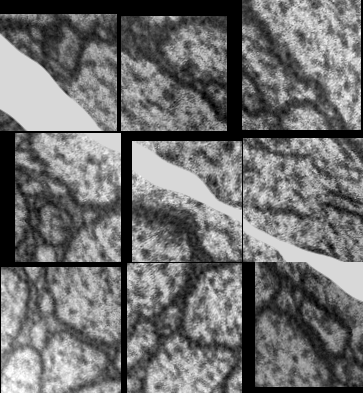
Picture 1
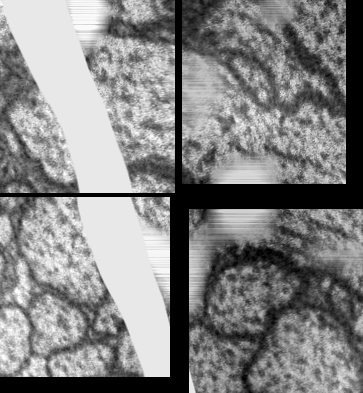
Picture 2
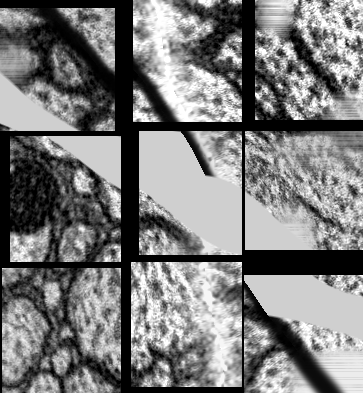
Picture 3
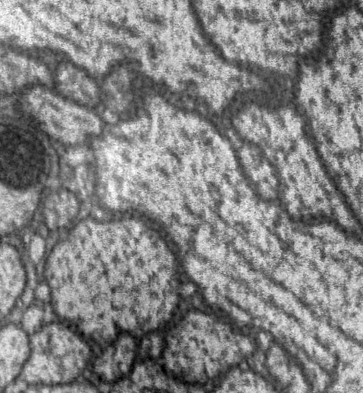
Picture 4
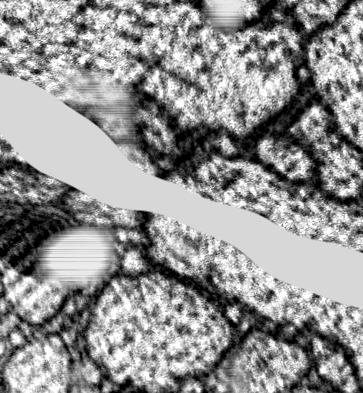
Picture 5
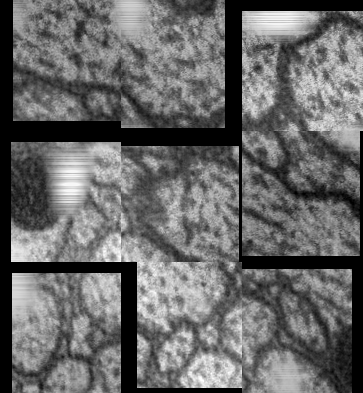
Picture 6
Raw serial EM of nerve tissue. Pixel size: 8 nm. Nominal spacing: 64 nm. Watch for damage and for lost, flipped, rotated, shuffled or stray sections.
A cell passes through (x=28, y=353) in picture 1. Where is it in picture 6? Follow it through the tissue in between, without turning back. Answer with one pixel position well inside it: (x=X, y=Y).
(x=62, y=387)

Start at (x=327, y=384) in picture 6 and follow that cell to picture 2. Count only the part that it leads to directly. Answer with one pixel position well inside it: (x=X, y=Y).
(x=309, y=372)

